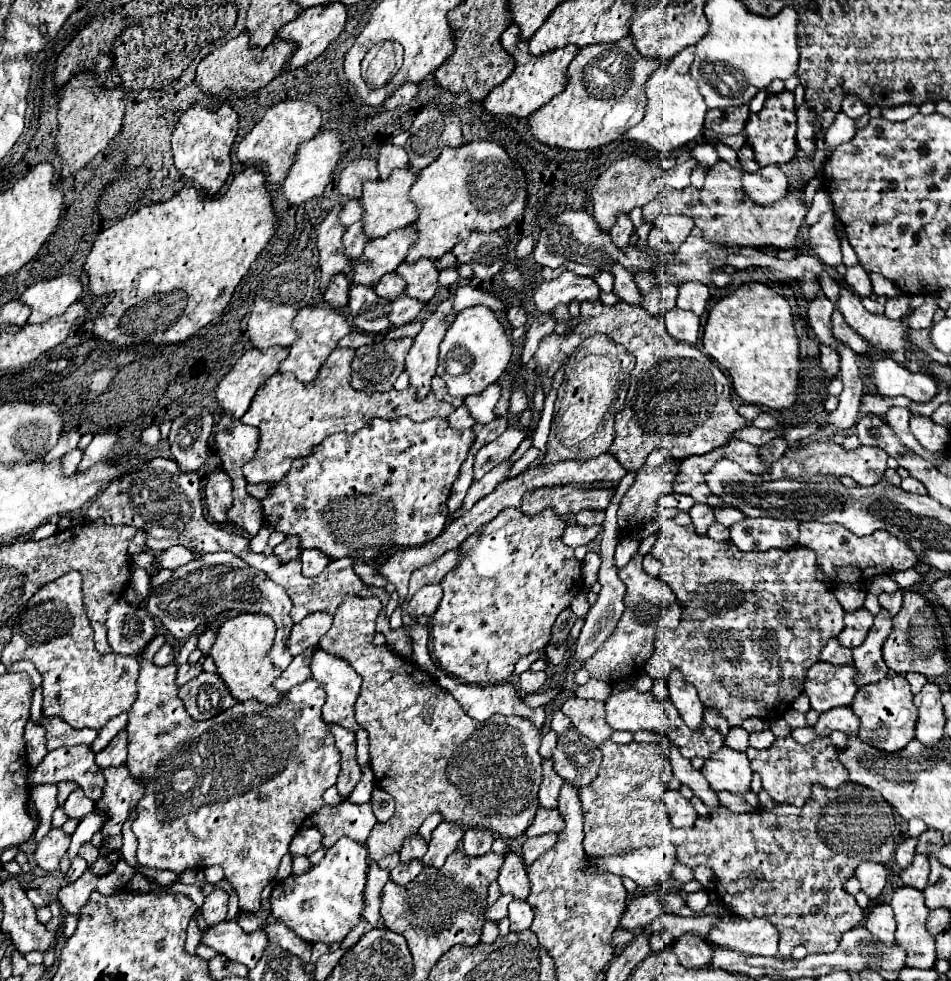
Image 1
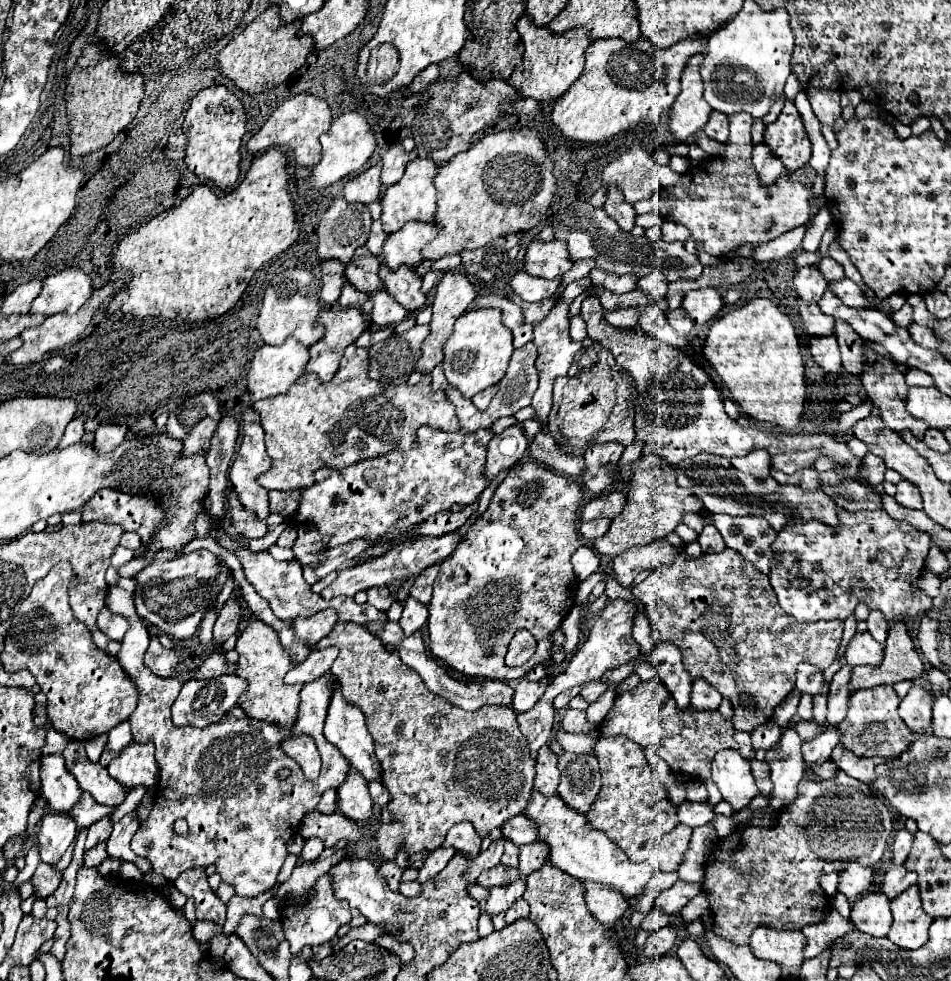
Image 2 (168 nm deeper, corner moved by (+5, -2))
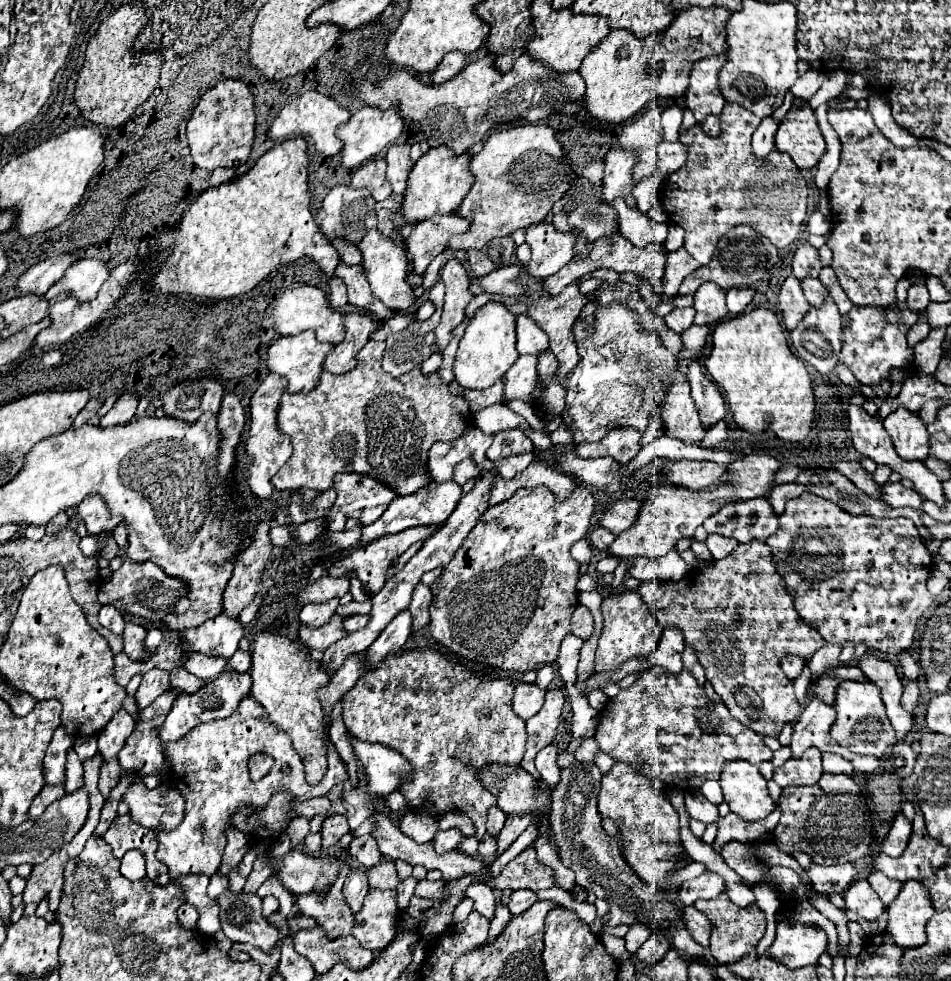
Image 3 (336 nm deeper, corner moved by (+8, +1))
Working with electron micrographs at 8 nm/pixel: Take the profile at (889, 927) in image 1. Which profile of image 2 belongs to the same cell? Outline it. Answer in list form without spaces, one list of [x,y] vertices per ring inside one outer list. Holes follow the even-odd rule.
[[[869,892],[851,904],[851,922],[871,936],[887,936],[893,924],[890,900],[883,892]]]

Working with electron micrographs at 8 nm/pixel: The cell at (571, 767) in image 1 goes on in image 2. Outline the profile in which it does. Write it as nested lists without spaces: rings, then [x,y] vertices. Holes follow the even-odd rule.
[[[565,752],[559,758],[559,770],[561,782],[557,794],[569,808],[579,814],[587,814],[601,790],[601,772],[597,758]]]

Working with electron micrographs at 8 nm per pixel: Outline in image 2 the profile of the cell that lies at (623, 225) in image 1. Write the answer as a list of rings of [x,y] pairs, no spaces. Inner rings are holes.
[[[611,184],[609,186],[609,192],[607,192],[607,200],[605,200],[605,206],[607,214],[619,224],[619,228],[623,230],[631,230],[635,226],[635,208],[633,204],[625,202],[623,200],[623,192],[617,188],[617,184]]]

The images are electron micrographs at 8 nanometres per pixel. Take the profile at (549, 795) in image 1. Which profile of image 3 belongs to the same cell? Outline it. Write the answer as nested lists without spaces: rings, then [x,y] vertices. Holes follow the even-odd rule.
[[[550,743],[536,755],[536,769],[540,773],[540,779],[548,787],[554,787],[560,781],[560,767],[556,763],[556,751],[558,751],[556,743]]]

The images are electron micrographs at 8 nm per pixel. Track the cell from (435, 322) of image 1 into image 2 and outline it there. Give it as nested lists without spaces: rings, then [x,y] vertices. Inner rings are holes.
[[[453,270],[453,272],[445,272],[439,286],[437,286],[437,292],[435,292],[435,302],[433,302],[433,318],[431,318],[431,334],[427,336],[427,340],[423,342],[423,348],[421,348],[421,358],[417,360],[417,368],[415,370],[425,370],[427,374],[443,360],[443,346],[445,342],[449,340],[449,336],[453,334],[453,324],[457,322],[459,316],[463,316],[471,302],[477,298],[477,292],[473,288],[473,284],[467,280],[465,274],[461,274],[459,270]]]

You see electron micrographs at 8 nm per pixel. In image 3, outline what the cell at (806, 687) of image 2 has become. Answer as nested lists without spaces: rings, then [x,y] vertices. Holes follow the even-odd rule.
[[[790,655],[790,657],[784,657],[782,661],[780,661],[780,667],[784,669],[784,673],[786,673],[786,677],[790,677],[790,679],[796,679],[796,677],[800,677],[800,673],[802,673],[802,669],[804,669],[804,659],[800,659],[800,657],[796,657],[796,655]]]

